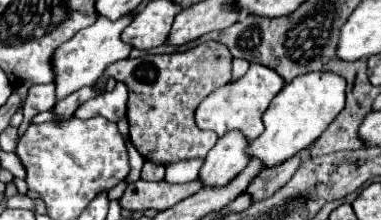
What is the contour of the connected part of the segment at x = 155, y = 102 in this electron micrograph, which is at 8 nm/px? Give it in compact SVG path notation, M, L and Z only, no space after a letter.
M207 40L185 52L161 56L145 54L135 60L119 60L105 70L105 76L99 78L95 86L105 86L109 76L127 84L127 120L131 144L143 154L145 160L167 167L175 160L205 158L207 152L215 146L219 136L211 130L201 130L197 126L195 108L215 88L231 80L231 62L233 54L225 44L217 40Z

